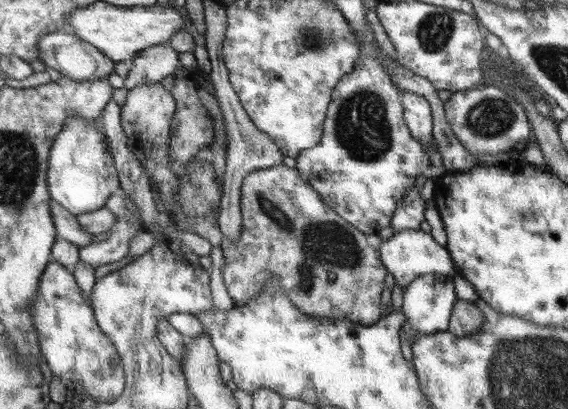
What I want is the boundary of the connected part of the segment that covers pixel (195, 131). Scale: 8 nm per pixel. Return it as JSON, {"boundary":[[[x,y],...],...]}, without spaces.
{"boundary":[[[175,72],[161,81],[164,87],[172,93],[178,103],[178,109],[171,123],[170,160],[171,165],[184,165],[192,161],[199,153],[205,152],[212,144],[214,129],[212,121],[206,115],[206,109],[202,107],[198,95],[196,95],[196,83],[186,79],[184,75]]]}

